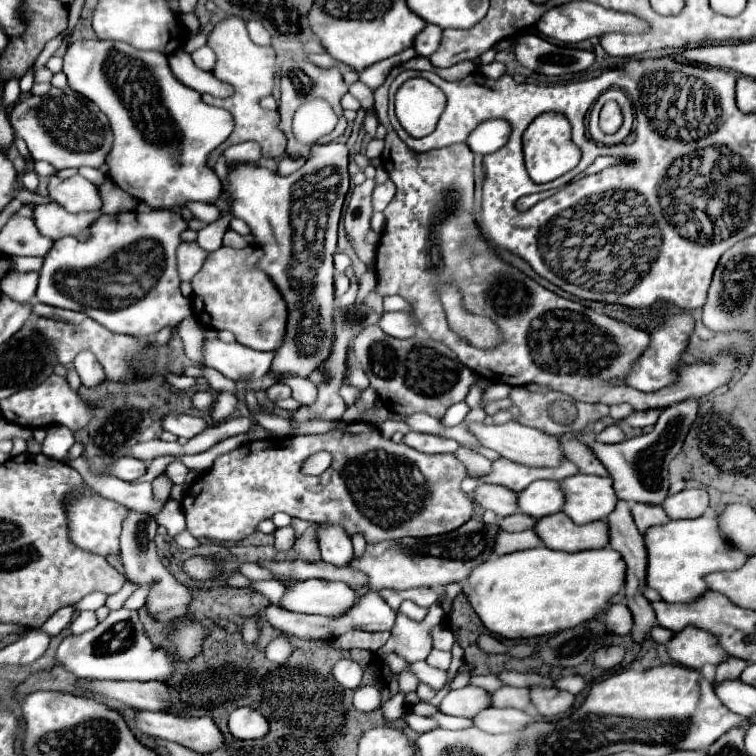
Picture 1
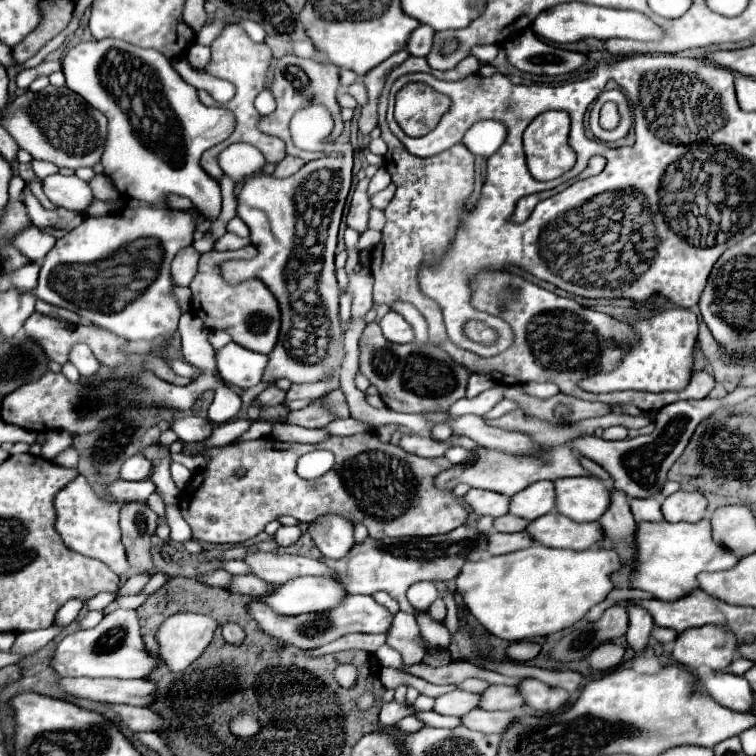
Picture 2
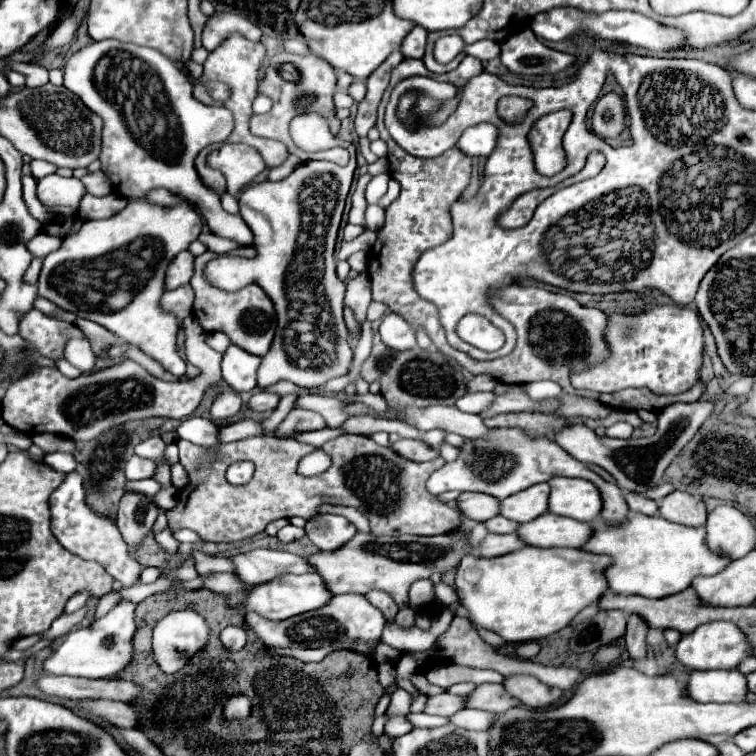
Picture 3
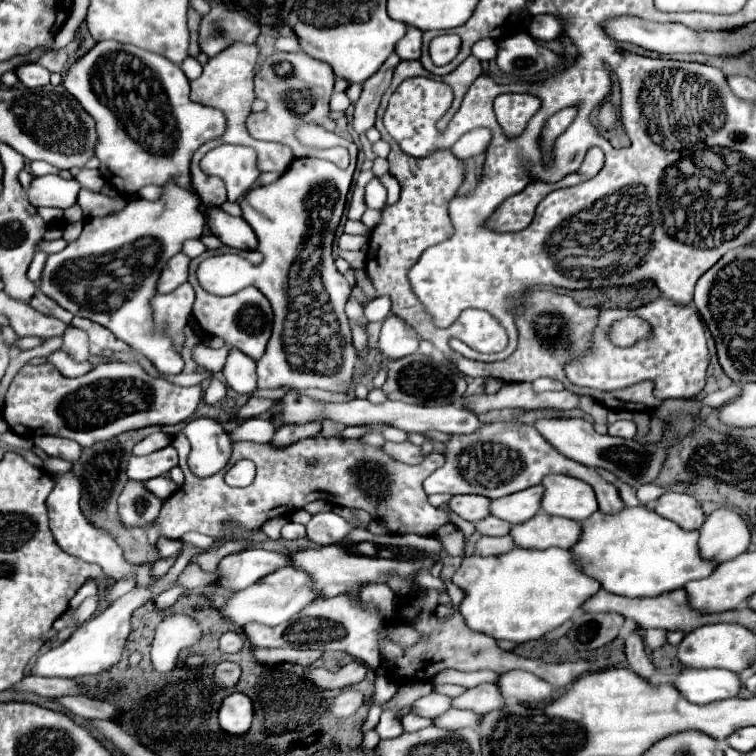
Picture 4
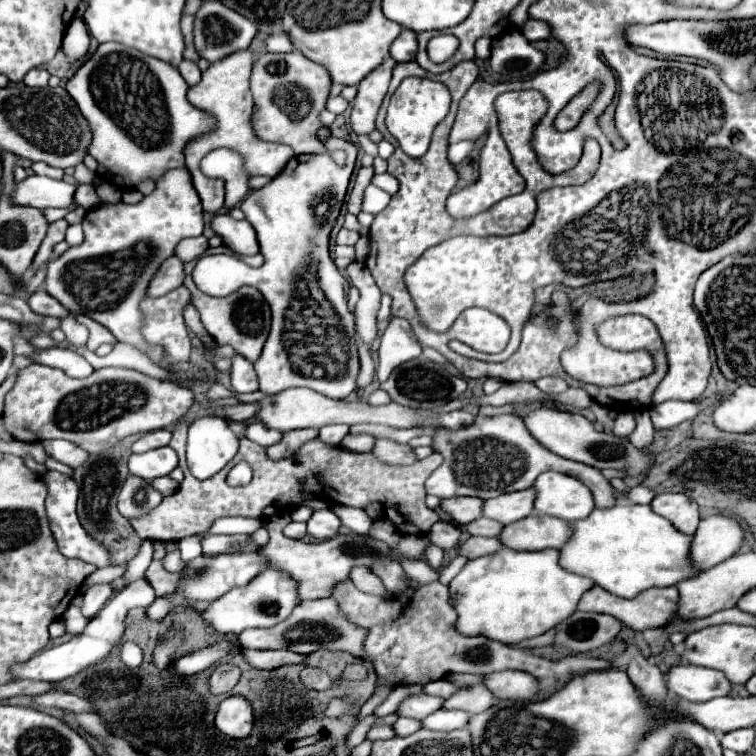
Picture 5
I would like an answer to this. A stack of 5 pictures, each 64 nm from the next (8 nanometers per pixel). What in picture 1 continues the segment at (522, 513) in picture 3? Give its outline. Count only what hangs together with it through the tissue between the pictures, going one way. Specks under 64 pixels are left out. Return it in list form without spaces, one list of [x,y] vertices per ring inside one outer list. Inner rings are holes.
[[[536,480],[518,494],[520,512],[534,518],[542,518],[560,512],[564,506],[562,486],[556,480]]]

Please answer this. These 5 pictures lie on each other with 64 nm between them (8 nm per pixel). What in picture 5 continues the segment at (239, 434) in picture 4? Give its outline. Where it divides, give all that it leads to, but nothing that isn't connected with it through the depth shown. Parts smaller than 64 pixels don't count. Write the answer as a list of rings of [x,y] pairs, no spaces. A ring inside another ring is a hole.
[[[250,422],[246,426],[246,430],[244,430],[244,436],[248,440],[254,440],[260,446],[270,446],[270,444],[274,444],[274,442],[280,440],[280,432],[266,428],[262,422],[260,424],[258,422]]]

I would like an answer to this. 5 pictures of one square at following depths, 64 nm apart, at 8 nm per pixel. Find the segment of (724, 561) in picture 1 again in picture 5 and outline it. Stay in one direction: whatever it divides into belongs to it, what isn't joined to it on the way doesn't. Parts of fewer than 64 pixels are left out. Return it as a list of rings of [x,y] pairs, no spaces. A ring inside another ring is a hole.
[[[616,504],[610,510],[600,510],[594,508],[592,514],[574,526],[574,536],[570,542],[560,550],[560,564],[580,576],[592,578],[598,586],[604,590],[622,596],[622,598],[634,598],[644,590],[650,588],[666,588],[666,586],[676,586],[678,582],[692,578],[700,574],[700,570],[692,564],[690,560],[690,544],[692,536],[678,532],[672,522],[666,518],[658,516],[652,512],[650,506],[640,506],[640,504]]]

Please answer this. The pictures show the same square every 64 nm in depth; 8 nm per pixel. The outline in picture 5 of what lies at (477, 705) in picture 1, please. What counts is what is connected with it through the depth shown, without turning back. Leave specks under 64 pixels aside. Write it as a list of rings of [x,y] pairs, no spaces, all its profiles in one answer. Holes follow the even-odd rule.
[[[418,694],[418,696],[410,696],[402,702],[398,714],[400,716],[408,716],[408,718],[418,718],[424,720],[426,716],[430,716],[432,712],[440,710],[444,704],[444,700],[440,696],[428,696],[428,694]]]

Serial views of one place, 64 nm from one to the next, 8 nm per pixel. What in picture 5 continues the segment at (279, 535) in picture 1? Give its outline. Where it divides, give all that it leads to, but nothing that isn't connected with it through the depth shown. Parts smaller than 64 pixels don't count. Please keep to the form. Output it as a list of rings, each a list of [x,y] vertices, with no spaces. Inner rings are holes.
[[[290,522],[290,524],[284,528],[284,536],[294,538],[294,540],[304,538],[304,536],[306,536],[306,524],[304,524],[304,522]]]

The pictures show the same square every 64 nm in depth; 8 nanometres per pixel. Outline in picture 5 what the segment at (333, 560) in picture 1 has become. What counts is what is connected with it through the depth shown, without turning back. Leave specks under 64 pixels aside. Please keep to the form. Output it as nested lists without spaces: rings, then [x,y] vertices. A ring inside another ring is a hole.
[[[330,508],[316,510],[312,518],[308,520],[308,534],[316,540],[328,540],[328,538],[338,536],[340,526],[342,526],[340,518]]]

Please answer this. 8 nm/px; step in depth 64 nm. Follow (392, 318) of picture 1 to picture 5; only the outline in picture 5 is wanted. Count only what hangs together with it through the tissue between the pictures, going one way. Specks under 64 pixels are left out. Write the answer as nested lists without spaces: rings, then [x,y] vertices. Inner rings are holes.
[[[394,318],[388,322],[388,328],[384,330],[382,338],[380,338],[380,366],[378,366],[378,382],[384,382],[390,372],[394,370],[394,366],[410,360],[410,358],[418,358],[422,352],[418,340],[414,338],[414,332],[410,330],[410,324],[406,320]]]

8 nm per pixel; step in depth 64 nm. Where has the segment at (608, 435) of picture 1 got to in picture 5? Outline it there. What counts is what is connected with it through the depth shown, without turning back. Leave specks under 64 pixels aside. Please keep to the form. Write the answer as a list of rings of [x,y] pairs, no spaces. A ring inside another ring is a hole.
[[[622,412],[618,414],[618,418],[614,420],[614,428],[612,428],[612,434],[614,436],[620,436],[620,438],[626,438],[634,432],[636,428],[636,422],[634,422],[634,416],[632,412]]]

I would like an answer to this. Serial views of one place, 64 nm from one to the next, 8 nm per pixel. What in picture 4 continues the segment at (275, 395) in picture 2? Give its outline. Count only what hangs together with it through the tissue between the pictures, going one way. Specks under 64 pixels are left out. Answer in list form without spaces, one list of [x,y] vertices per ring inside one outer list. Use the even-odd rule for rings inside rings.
[[[252,396],[236,414],[240,418],[252,418],[252,416],[260,416],[264,412],[268,412],[274,406],[274,400],[266,400],[266,398],[256,398]]]

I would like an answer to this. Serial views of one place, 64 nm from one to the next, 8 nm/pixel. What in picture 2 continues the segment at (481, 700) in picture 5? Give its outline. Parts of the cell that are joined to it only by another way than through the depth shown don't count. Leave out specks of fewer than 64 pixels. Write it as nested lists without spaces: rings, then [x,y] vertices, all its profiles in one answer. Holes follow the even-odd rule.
[[[490,686],[482,692],[482,708],[484,710],[514,710],[522,708],[526,702],[518,688],[512,686]]]

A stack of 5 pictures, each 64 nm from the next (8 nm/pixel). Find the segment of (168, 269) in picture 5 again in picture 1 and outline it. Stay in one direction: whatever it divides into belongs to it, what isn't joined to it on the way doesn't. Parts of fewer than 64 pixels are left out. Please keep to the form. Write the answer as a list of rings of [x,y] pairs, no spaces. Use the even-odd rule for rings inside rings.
[[[182,242],[178,248],[178,272],[180,280],[188,282],[196,276],[196,272],[202,268],[204,260],[208,258],[208,252],[198,246],[198,242]]]

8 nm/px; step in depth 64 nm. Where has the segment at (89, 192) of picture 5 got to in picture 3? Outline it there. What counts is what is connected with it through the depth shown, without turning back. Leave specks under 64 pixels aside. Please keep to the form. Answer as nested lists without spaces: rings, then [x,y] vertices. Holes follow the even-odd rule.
[[[112,192],[110,196],[102,196],[102,198],[86,194],[86,198],[82,200],[82,206],[78,210],[78,216],[82,220],[88,220],[88,218],[108,218],[108,216],[120,212],[126,204],[128,204],[128,200],[120,198],[116,192]]]

